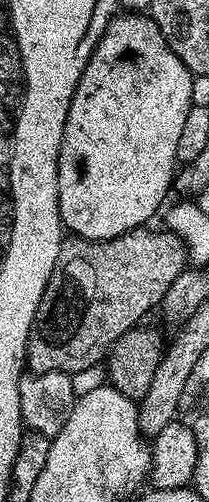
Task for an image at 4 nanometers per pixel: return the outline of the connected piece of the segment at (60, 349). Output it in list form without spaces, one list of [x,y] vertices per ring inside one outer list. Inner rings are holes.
[[[143,226],[134,228],[131,232],[120,234],[111,240],[85,240],[83,236],[71,235],[69,238],[63,239],[60,246],[60,254],[58,255],[58,266],[52,274],[52,278],[48,282],[48,286],[44,290],[44,294],[40,298],[40,306],[34,315],[34,321],[30,327],[28,334],[28,342],[26,343],[26,363],[25,367],[32,372],[68,372],[75,373],[80,370],[88,370],[89,368],[97,368],[106,359],[107,352],[111,346],[117,342],[128,330],[138,327],[140,318],[144,318],[144,314],[154,312],[161,305],[164,294],[168,294],[168,286],[172,286],[172,282],[176,282],[176,278],[180,278],[180,274],[185,272],[188,267],[188,257],[186,255],[186,247],[180,237],[172,231],[161,230],[162,232],[149,232],[149,227]],[[66,288],[75,296],[76,299],[86,299],[86,305],[83,306],[82,312],[78,312],[74,316],[74,320],[66,320]]]

